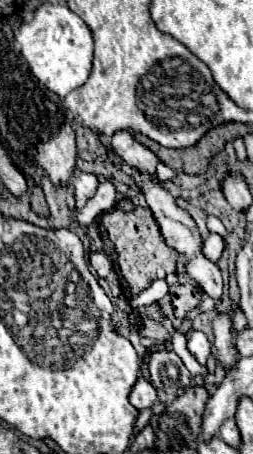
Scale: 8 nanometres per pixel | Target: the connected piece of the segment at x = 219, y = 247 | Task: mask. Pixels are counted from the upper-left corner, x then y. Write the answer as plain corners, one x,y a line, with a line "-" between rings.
210,234
206,240
204,240
204,254
206,258
210,258
212,262
216,262
220,256
222,256
222,250
224,250
224,238
220,234

